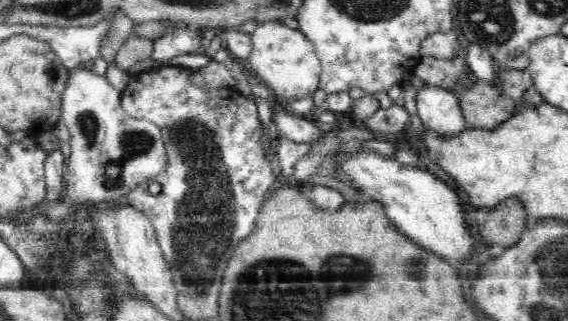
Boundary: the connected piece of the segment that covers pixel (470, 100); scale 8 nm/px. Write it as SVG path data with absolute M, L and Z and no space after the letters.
M499 67L498 85L487 83L477 79L474 85L468 89L463 89L460 93L455 93L459 99L462 115L466 120L467 128L491 130L499 128L513 116L517 106L522 102L527 89L533 87L533 81L527 70L520 68L503 69Z

